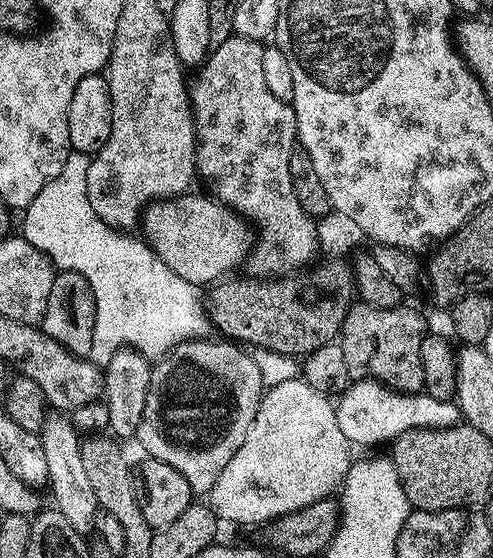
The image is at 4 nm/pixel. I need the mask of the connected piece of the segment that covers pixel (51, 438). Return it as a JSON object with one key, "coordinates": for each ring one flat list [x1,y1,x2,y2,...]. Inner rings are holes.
{"coordinates":[[51,417,46,420,46,427,41,432,41,444,43,454,47,456,47,473,49,481,47,491,53,494,52,506,63,517,67,517,71,529,75,529,81,535,88,536,89,530,94,530,99,519,97,498,91,490,91,484,87,473,83,469,83,453,81,452,81,439,79,431,72,422,65,417],[94,522,94,523,93,523]]}

